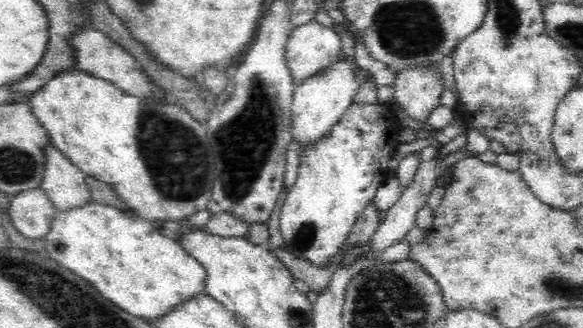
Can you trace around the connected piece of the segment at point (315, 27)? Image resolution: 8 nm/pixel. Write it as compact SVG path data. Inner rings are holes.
M314 19L291 28L285 54L294 83L335 64L340 52L341 41L334 28Z

